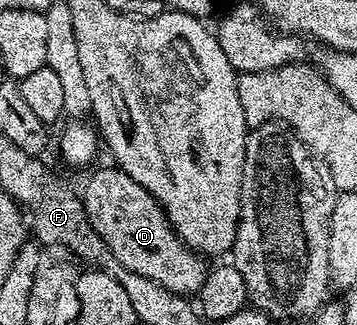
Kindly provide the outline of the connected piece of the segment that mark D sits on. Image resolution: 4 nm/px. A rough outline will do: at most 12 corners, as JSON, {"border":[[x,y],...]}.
{"border":[[120,167],[79,191],[118,268],[192,296],[206,260]]}

